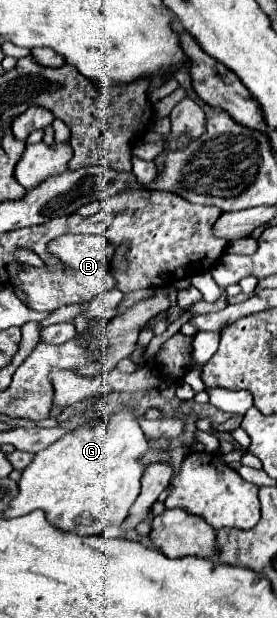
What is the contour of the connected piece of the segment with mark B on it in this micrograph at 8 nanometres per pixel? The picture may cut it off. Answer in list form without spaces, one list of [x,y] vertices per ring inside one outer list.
[[[64,234],[48,242],[48,252],[62,260],[66,270],[44,270],[34,266],[24,266],[20,276],[16,278],[18,288],[28,294],[28,306],[38,312],[52,312],[64,304],[74,302],[90,302],[94,296],[102,294],[104,290],[114,288],[114,278],[110,276],[110,262],[114,254],[114,246],[106,242],[104,236],[76,236]]]

